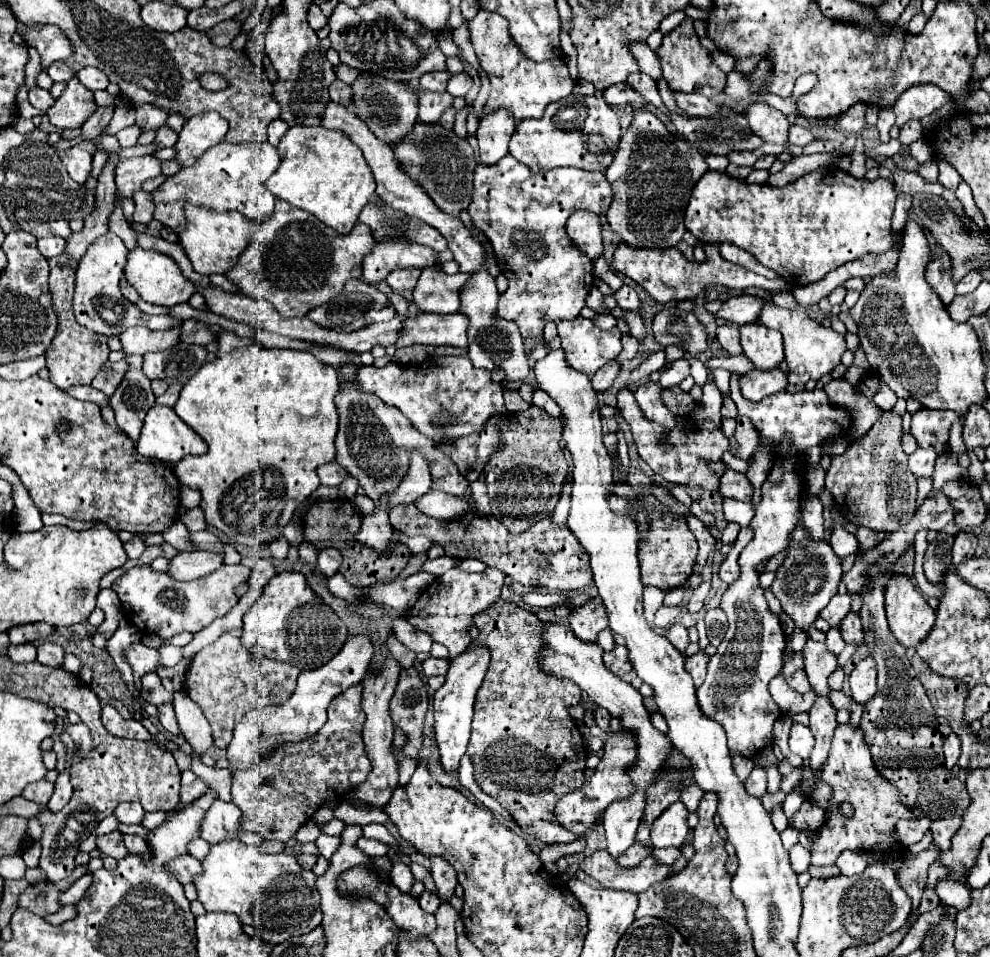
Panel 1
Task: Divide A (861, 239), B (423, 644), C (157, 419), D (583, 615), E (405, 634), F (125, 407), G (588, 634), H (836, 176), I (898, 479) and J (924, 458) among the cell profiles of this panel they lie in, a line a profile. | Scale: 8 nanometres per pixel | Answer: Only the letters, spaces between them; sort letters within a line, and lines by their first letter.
A H
B E
C
D G
F
I
J

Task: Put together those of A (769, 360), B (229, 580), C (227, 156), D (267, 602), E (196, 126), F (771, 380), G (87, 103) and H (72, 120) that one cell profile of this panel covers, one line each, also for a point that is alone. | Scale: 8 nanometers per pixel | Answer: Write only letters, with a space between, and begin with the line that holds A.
A
B
C
D
E
F
G H

